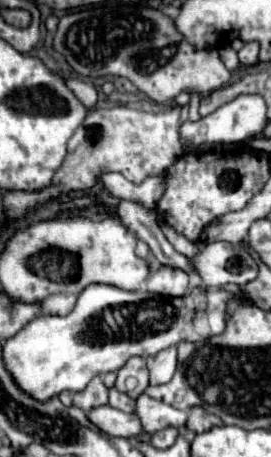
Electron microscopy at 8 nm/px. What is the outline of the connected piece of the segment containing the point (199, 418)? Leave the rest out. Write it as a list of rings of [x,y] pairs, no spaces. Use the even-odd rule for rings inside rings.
[[[193,407],[193,409],[189,409],[187,429],[189,429],[189,431],[193,431],[193,433],[209,431],[211,427],[221,425],[221,423],[223,423],[223,421],[221,421],[217,415],[211,415],[211,413],[207,413],[205,409],[201,409],[201,407]]]

